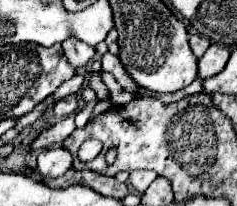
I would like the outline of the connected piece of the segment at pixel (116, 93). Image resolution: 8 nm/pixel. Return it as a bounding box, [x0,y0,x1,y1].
[102,72,136,106]

